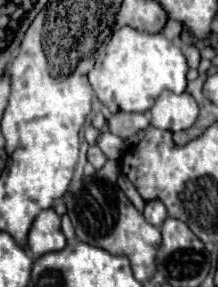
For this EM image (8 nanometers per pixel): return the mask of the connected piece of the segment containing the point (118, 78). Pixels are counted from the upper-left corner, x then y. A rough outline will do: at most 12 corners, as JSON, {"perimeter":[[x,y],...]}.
{"perimeter":[[124,26],[88,74],[110,112],[186,90],[182,50]]}

